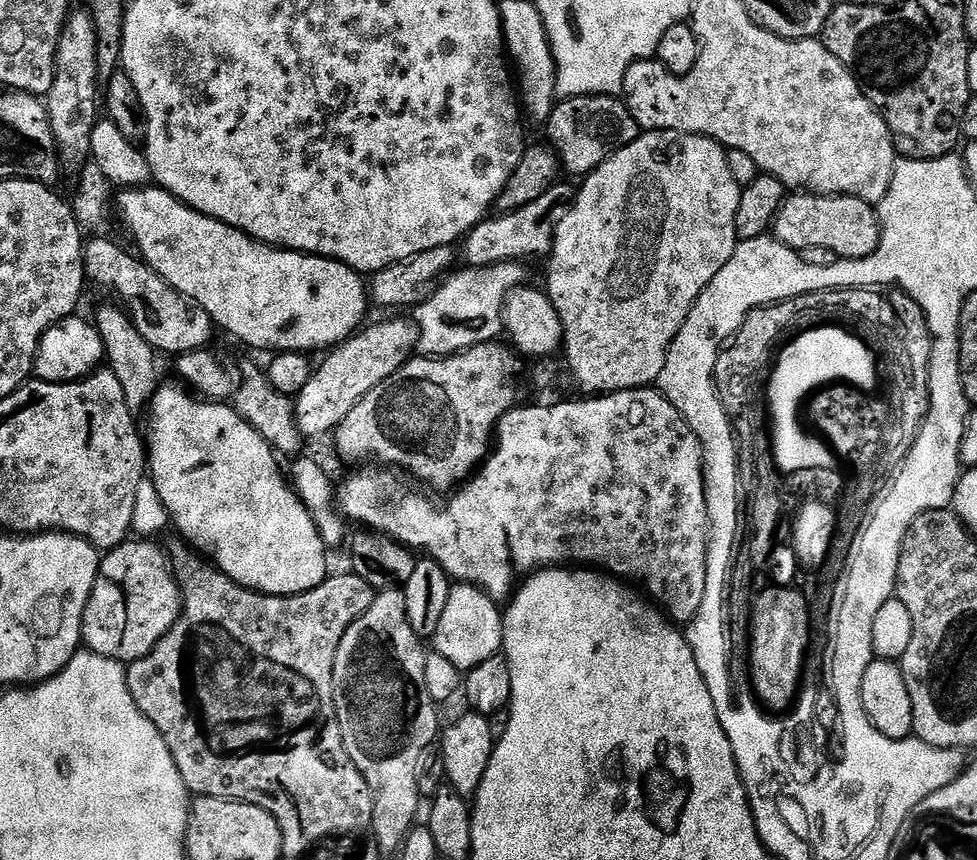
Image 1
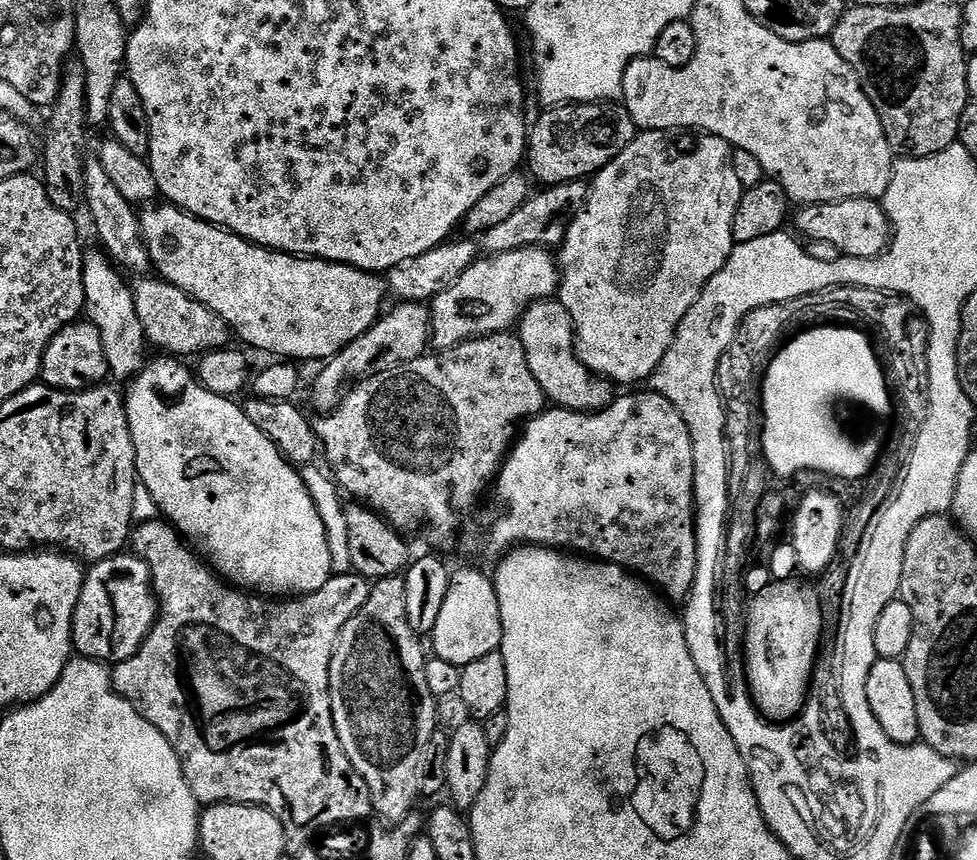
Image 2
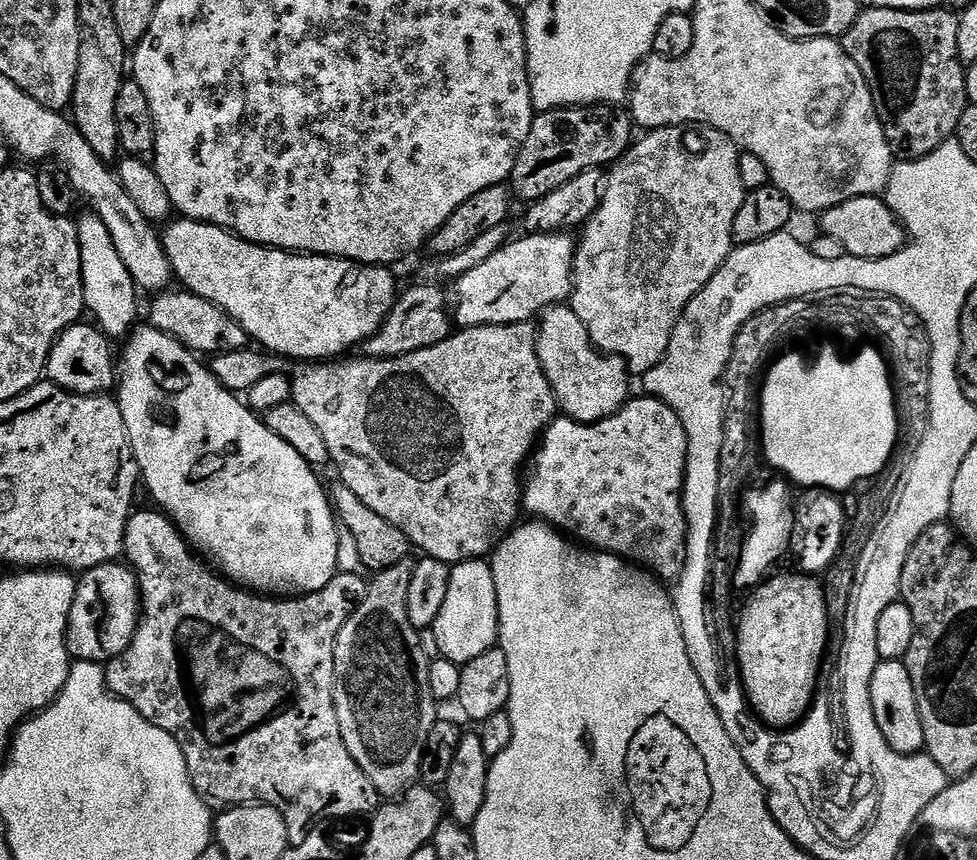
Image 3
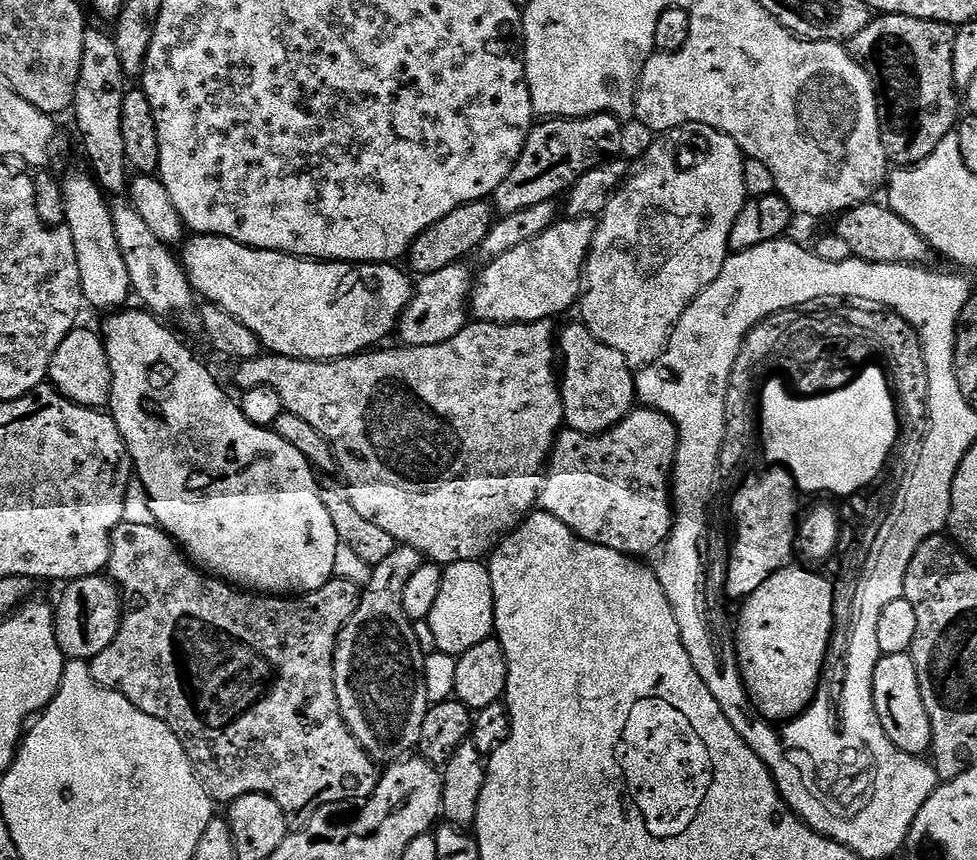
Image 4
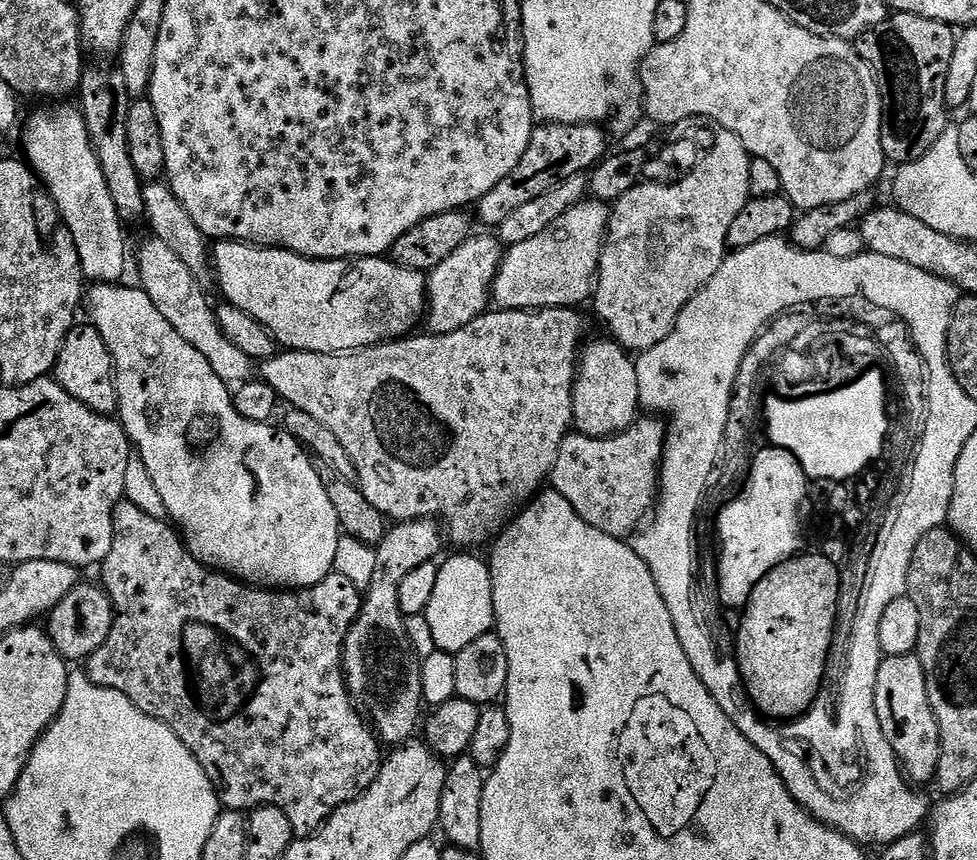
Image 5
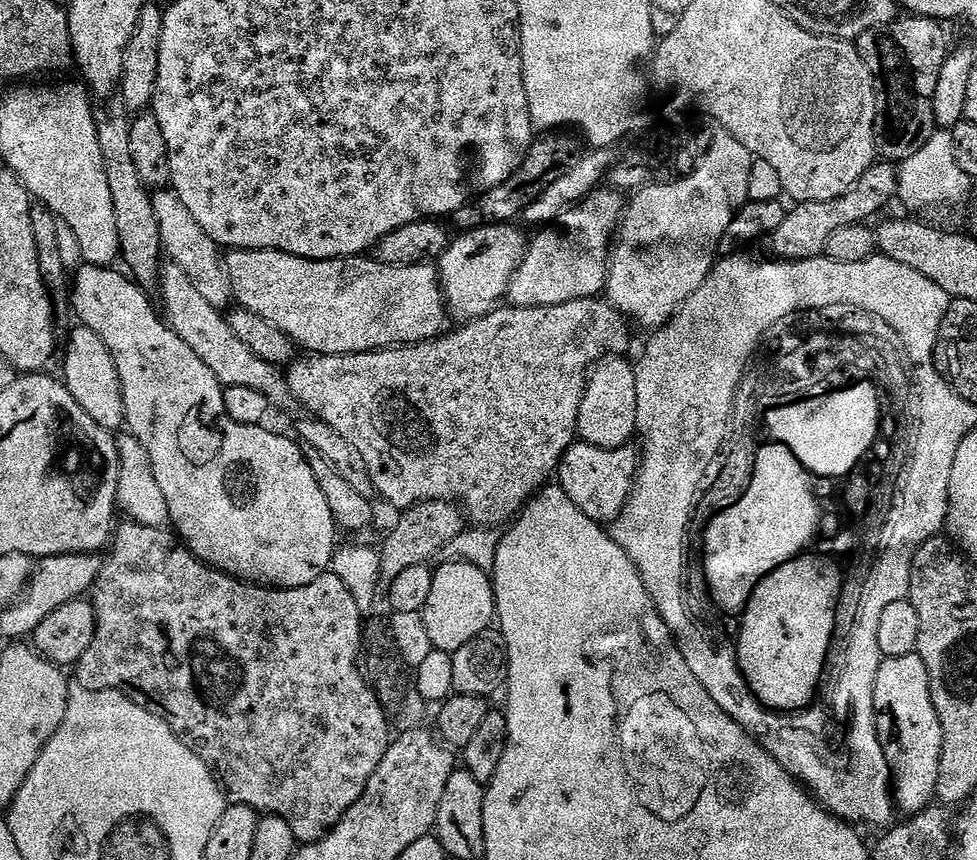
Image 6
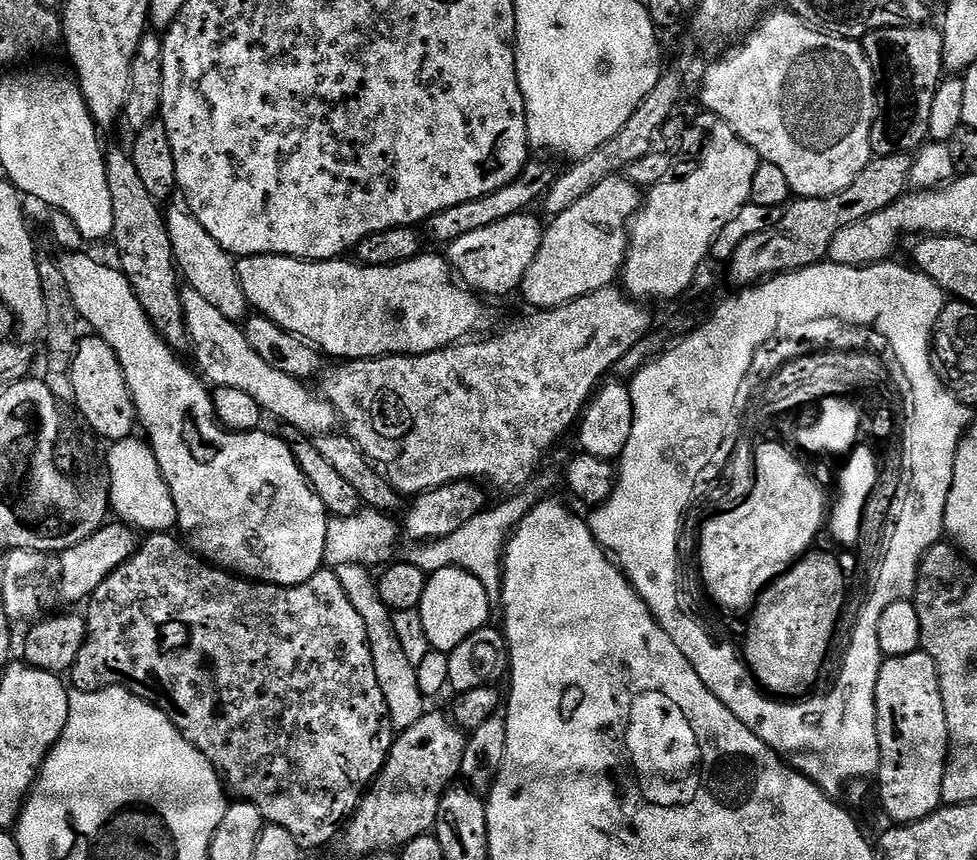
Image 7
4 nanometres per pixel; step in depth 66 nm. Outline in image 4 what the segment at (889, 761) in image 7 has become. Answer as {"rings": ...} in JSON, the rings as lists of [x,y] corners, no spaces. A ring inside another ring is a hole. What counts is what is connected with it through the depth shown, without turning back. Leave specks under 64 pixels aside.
{"rings":[[[908,653],[881,655],[874,670],[874,706],[876,719],[882,722],[882,730],[902,750],[911,756],[923,757],[932,746],[930,714],[926,714],[926,702],[922,702],[922,690],[918,686],[918,670],[914,658]]]}

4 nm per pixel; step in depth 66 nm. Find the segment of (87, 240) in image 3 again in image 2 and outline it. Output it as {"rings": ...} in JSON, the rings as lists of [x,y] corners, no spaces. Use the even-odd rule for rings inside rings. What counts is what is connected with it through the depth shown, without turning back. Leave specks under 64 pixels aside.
{"rings":[[[85,251],[84,254],[84,312],[87,323],[102,334],[106,362],[113,377],[131,381],[146,363],[144,327],[138,318],[136,298],[130,284],[120,277],[121,269],[103,251]]]}

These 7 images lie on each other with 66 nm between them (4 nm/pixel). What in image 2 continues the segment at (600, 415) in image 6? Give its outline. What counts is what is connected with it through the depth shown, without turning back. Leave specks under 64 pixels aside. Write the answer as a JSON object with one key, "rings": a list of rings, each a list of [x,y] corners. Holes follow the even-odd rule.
{"rings":[[[559,299],[536,300],[528,305],[518,321],[518,335],[526,350],[530,374],[534,374],[545,397],[555,407],[569,408],[572,412],[598,412],[612,403],[613,381],[592,372],[578,358],[576,327],[572,324],[566,306],[562,306]]]}

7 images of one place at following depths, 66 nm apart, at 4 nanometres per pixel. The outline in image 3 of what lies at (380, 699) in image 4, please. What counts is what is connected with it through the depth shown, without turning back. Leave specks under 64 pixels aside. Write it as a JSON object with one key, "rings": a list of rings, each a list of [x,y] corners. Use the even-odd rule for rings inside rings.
{"rings":[[[408,562],[392,564],[379,569],[373,575],[376,577],[367,581],[364,598],[342,626],[334,650],[334,710],[342,730],[342,742],[346,742],[346,750],[350,750],[354,762],[358,762],[366,778],[370,778],[377,793],[384,798],[399,797],[405,786],[417,783],[426,738],[438,719],[438,701],[430,690],[430,656],[424,653],[421,633],[410,622],[408,613],[412,570],[413,565]]]}

